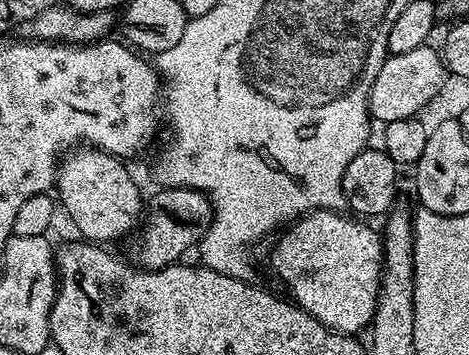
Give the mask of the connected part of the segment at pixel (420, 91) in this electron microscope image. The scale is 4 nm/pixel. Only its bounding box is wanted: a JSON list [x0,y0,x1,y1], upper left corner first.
[369,46,447,121]

